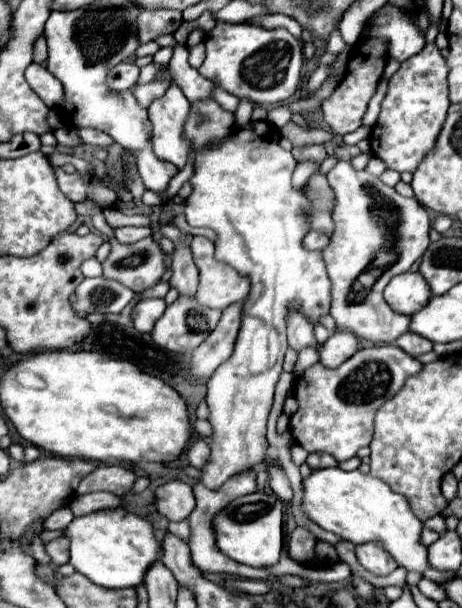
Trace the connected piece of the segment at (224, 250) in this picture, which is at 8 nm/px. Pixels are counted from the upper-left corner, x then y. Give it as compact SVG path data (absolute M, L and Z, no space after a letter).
M250 120L248 124L240 126L240 130L230 130L230 134L224 136L224 138L212 138L212 140L204 146L204 150L198 154L198 158L196 158L196 162L194 162L194 174L192 174L192 178L190 178L192 192L190 192L190 196L186 198L186 206L184 206L184 216L186 216L186 210L188 210L188 220L186 220L186 222L188 222L190 226L214 230L214 232L216 232L216 240L214 240L214 246L216 246L216 260L218 260L218 262L224 262L224 264L228 264L228 266L232 266L232 268L236 268L244 278L250 280L250 294L248 294L244 306L242 306L242 324L240 324L240 332L238 332L238 340L236 340L234 354L230 356L228 362L224 362L224 364L208 378L208 384L206 384L206 386L208 386L208 396L206 396L206 400L208 400L208 408L210 408L210 418L208 418L208 420L210 420L210 424L212 424L212 428L214 428L212 446L210 446L210 450L212 450L210 462L208 462L206 468L202 470L202 482L204 482L204 486L208 486L208 488L220 488L230 476L234 476L234 474L238 474L238 472L242 472L242 470L246 470L246 468L252 468L252 466L256 466L256 464L260 464L260 462L264 460L266 446L268 446L268 442L266 442L266 422L268 422L268 414L270 414L270 410L272 410L274 388L276 388L276 382L278 382L278 378L280 378L280 374L282 374L282 364L284 364L284 354L286 354L286 322L288 322L288 314L290 314L290 304L292 304L292 302L298 302L298 310L300 310L312 324L316 324L316 322L318 322L322 316L326 316L328 310L330 310L330 288L332 288L332 284L330 284L330 278L328 278L328 274L326 274L326 264L324 264L322 252L320 252L320 250L310 252L310 250L306 250L304 244L302 244L304 236L310 232L310 220L308 220L308 218L310 218L310 214L312 214L312 200L308 198L306 188L294 188L294 186L292 186L292 172L294 172L294 168L296 168L296 160L294 160L294 156L292 156L288 150L284 150L284 148L280 146L280 132L278 132L278 128L272 126L272 124L266 126L264 120Z

